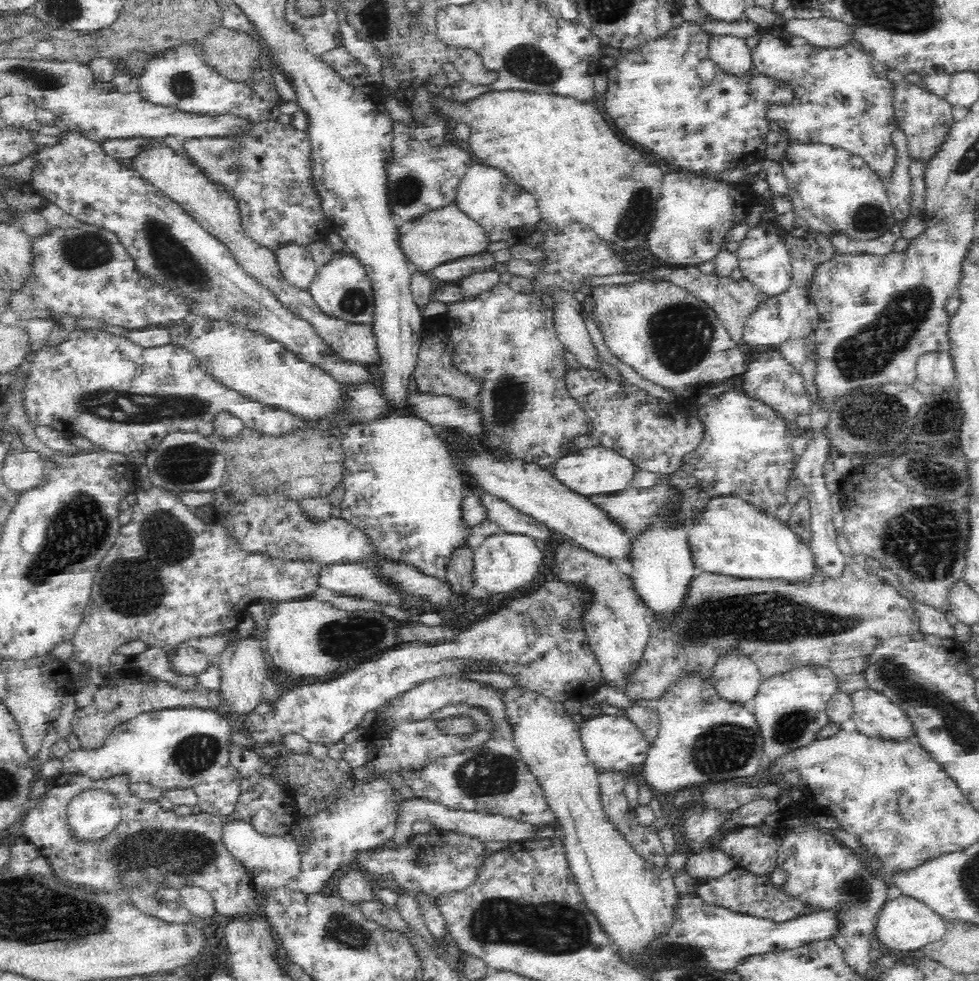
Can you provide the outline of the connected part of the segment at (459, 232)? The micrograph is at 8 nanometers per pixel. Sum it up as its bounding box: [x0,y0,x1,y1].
[397,201,491,272]

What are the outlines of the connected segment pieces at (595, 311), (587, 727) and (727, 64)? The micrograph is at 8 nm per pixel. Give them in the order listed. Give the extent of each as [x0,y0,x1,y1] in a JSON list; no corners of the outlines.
[[584,280,747,407],[580,714,649,773],[709,35,755,75]]

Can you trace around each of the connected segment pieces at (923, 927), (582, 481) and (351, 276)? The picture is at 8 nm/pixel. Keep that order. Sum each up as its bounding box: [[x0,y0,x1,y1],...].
[[875,894,947,957],[552,445,636,497],[308,252,374,324]]

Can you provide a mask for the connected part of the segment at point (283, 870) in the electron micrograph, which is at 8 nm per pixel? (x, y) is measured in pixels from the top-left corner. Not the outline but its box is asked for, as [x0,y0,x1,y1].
[221,821,301,895]

